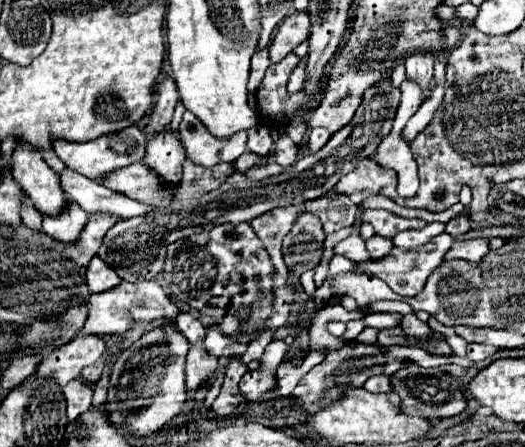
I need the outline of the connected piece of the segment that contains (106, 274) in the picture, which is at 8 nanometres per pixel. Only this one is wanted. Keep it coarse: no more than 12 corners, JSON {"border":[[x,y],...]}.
{"border":[[97,255],[87,267],[93,293],[117,287],[121,281]]}

